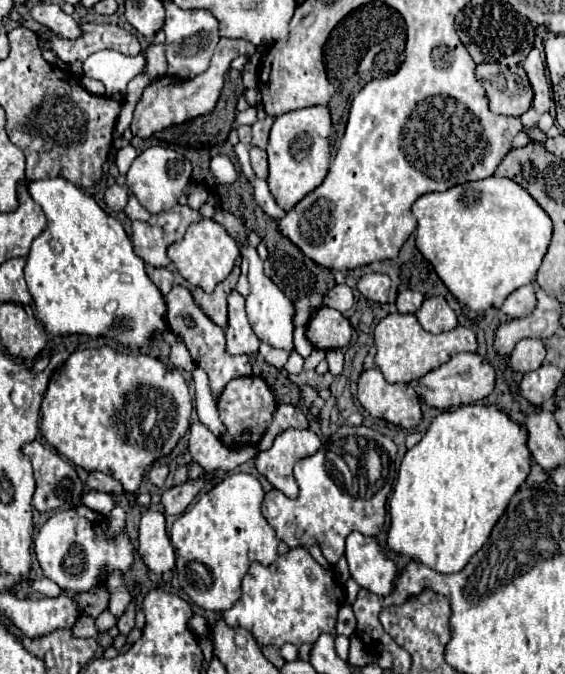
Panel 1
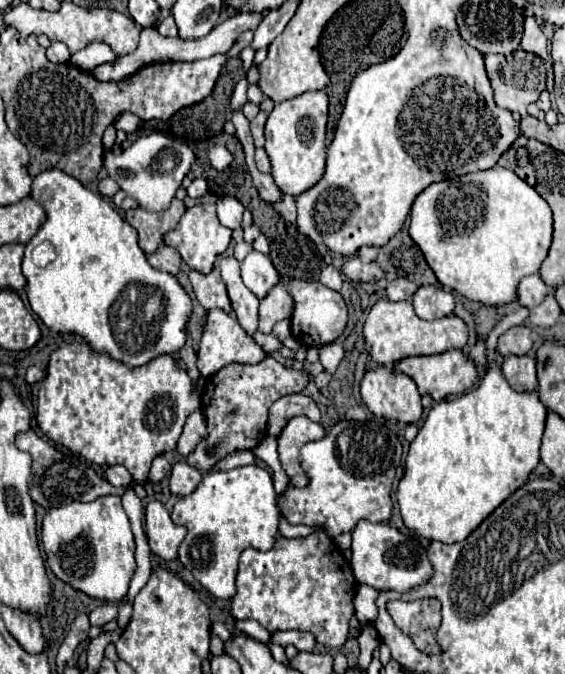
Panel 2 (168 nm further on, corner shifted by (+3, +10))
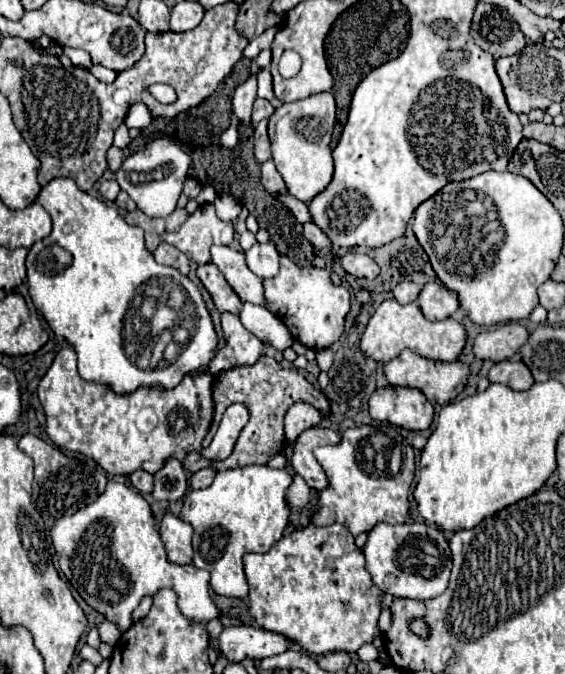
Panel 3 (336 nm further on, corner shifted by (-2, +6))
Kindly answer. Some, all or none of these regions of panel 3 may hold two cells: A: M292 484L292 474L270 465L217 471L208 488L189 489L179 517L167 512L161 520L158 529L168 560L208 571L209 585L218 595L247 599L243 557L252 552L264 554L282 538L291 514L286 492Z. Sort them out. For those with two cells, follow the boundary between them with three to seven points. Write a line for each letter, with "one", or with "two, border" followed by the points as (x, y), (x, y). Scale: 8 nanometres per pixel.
A: two, border (178, 517), (188, 523), (193, 530), (191, 540), (193, 563)

